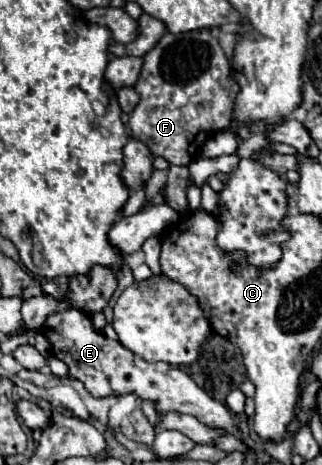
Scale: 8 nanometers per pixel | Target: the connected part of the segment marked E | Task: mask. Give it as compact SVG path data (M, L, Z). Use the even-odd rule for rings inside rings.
M75 309L53 313L43 325L43 335L51 341L53 355L67 363L69 375L83 381L93 397L137 393L141 399L155 401L157 413L189 413L205 425L215 425L215 429L227 429L227 435L233 435L243 441L233 413L223 403L211 399L201 387L197 387L185 371L167 363L143 361L143 357L125 349L119 341L111 341L103 333L95 331L89 315Z

